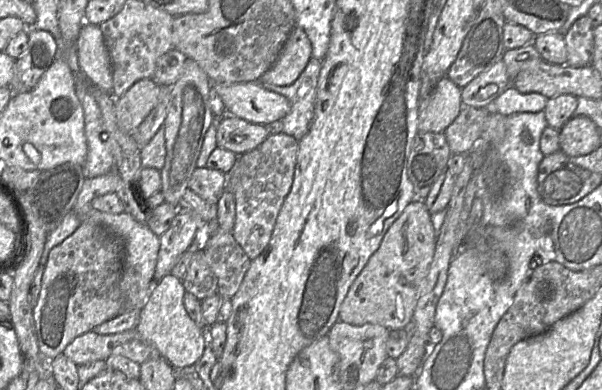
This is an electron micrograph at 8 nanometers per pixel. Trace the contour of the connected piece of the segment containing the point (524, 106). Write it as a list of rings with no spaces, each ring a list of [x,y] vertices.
[[[511,84],[494,100],[494,104],[497,112],[503,115],[520,112],[536,113],[544,111],[548,99],[540,93],[521,93]]]

